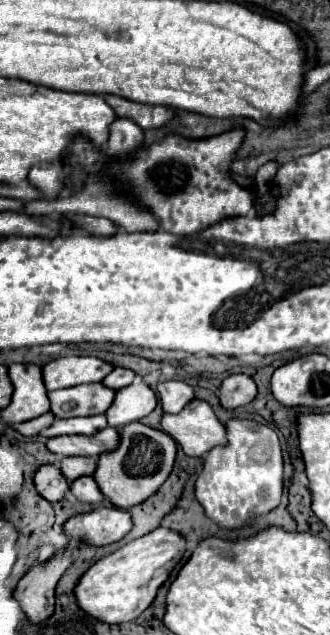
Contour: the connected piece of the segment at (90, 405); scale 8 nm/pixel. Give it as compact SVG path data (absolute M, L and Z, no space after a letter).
M96 382L64 390L52 390L48 392L48 398L52 402L52 412L56 418L74 418L104 414L112 404L114 394L116 392L112 388Z

